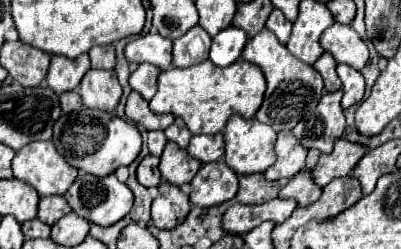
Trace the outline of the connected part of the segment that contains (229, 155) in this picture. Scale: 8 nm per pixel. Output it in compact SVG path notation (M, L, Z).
M232 116L224 128L224 140L224 160L236 174L266 172L276 160L276 132L256 118L246 120L242 116Z

